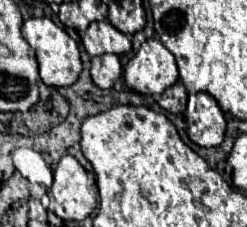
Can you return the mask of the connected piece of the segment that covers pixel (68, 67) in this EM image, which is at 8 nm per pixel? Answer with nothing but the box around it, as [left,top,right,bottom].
[23,18,83,88]

